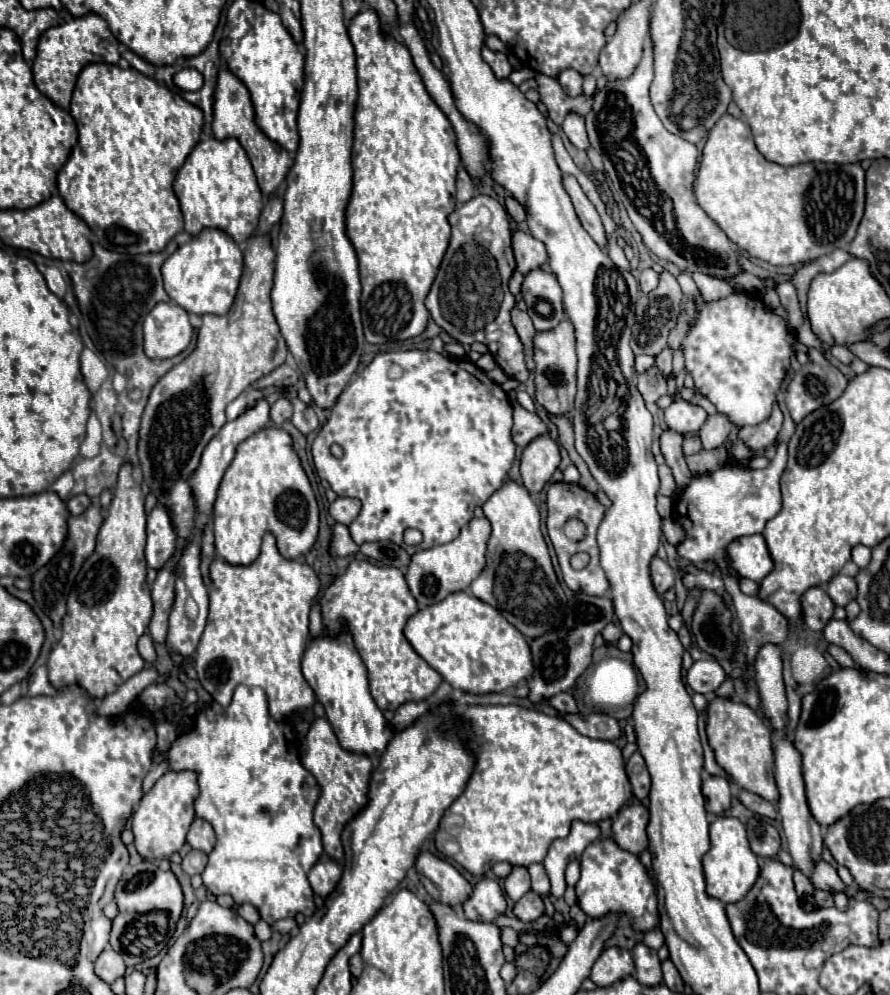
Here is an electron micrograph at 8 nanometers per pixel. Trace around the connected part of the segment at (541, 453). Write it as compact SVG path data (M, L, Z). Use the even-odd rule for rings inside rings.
M539 434L525 446L523 456L521 456L523 486L531 494L539 492L547 484L547 480L551 478L551 474L555 472L559 462L561 462L559 444L551 436Z

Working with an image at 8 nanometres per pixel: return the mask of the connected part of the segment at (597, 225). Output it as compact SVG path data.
M563 176L563 188L565 192L569 194L571 202L573 202L573 208L575 208L575 214L581 222L581 226L587 230L587 234L599 244L603 246L605 244L605 232L603 232L603 224L601 224L601 216L599 212L595 210L595 206L587 200L585 192L581 190L579 182L575 176Z

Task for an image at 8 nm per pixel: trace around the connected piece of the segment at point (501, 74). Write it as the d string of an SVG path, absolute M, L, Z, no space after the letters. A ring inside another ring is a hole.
M485 46L485 48L483 48L483 60L491 66L493 74L495 74L499 80L507 80L509 74L513 72L513 68L511 68L511 64L509 64L509 60L507 60L507 56L505 56L503 52L493 52L493 50L489 50L489 48Z

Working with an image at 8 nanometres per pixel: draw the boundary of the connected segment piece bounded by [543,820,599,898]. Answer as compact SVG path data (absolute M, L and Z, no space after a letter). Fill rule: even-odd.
M573 822L569 836L557 838L545 860L543 866L547 870L547 876L551 880L551 894L555 898L563 898L565 894L565 868L571 860L579 860L583 850L593 844L599 838L599 826L597 824L585 824L585 822Z

